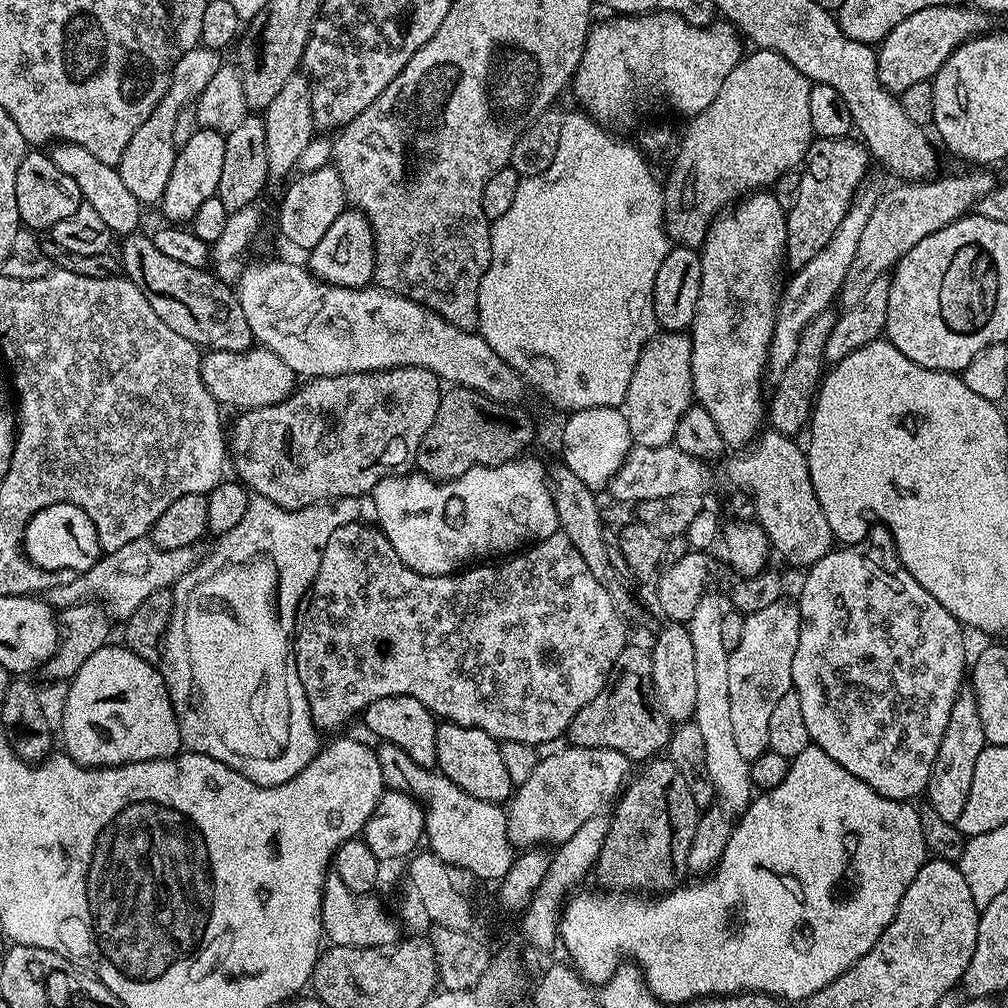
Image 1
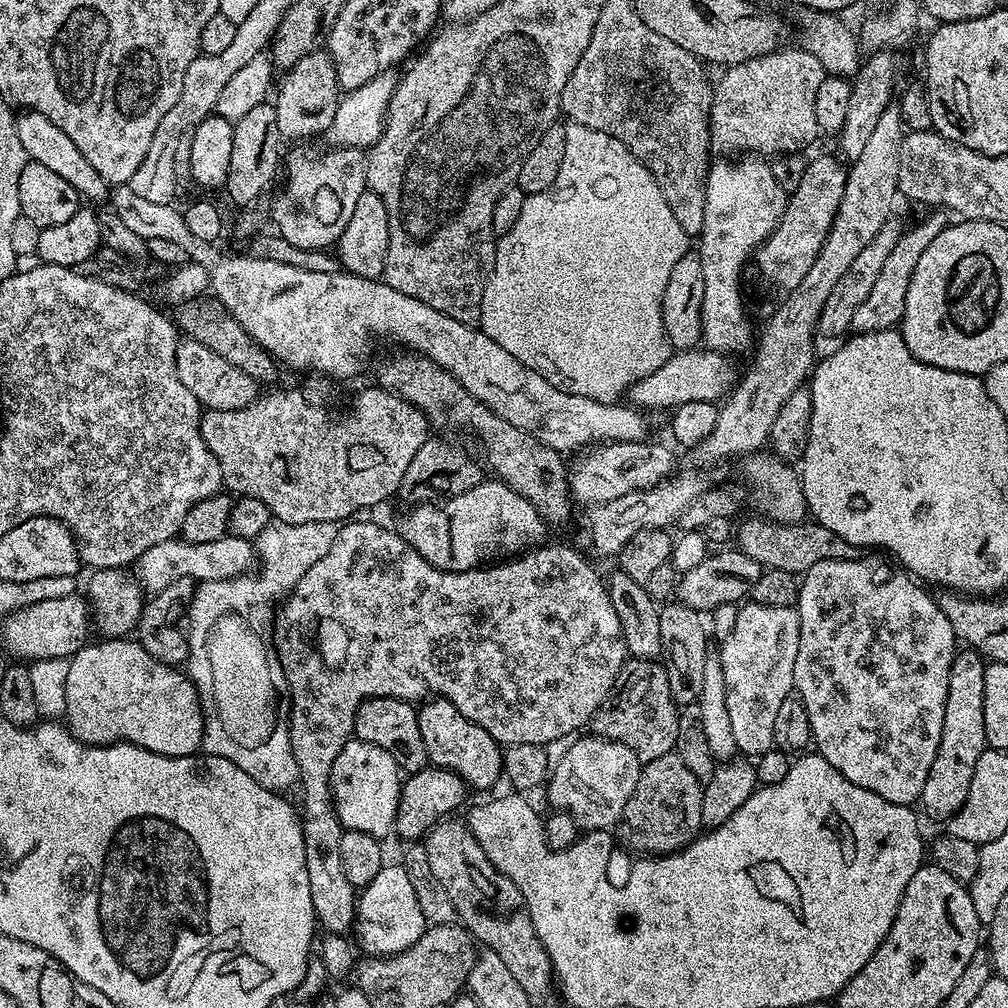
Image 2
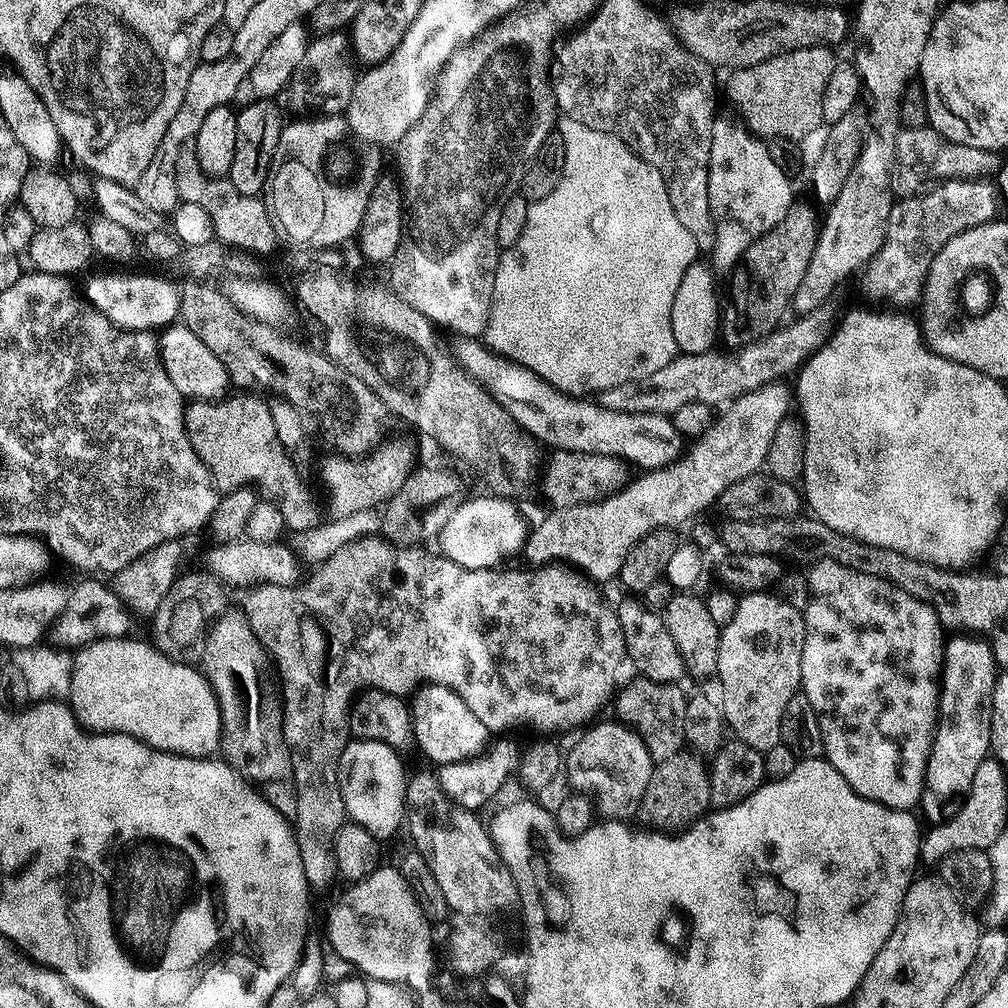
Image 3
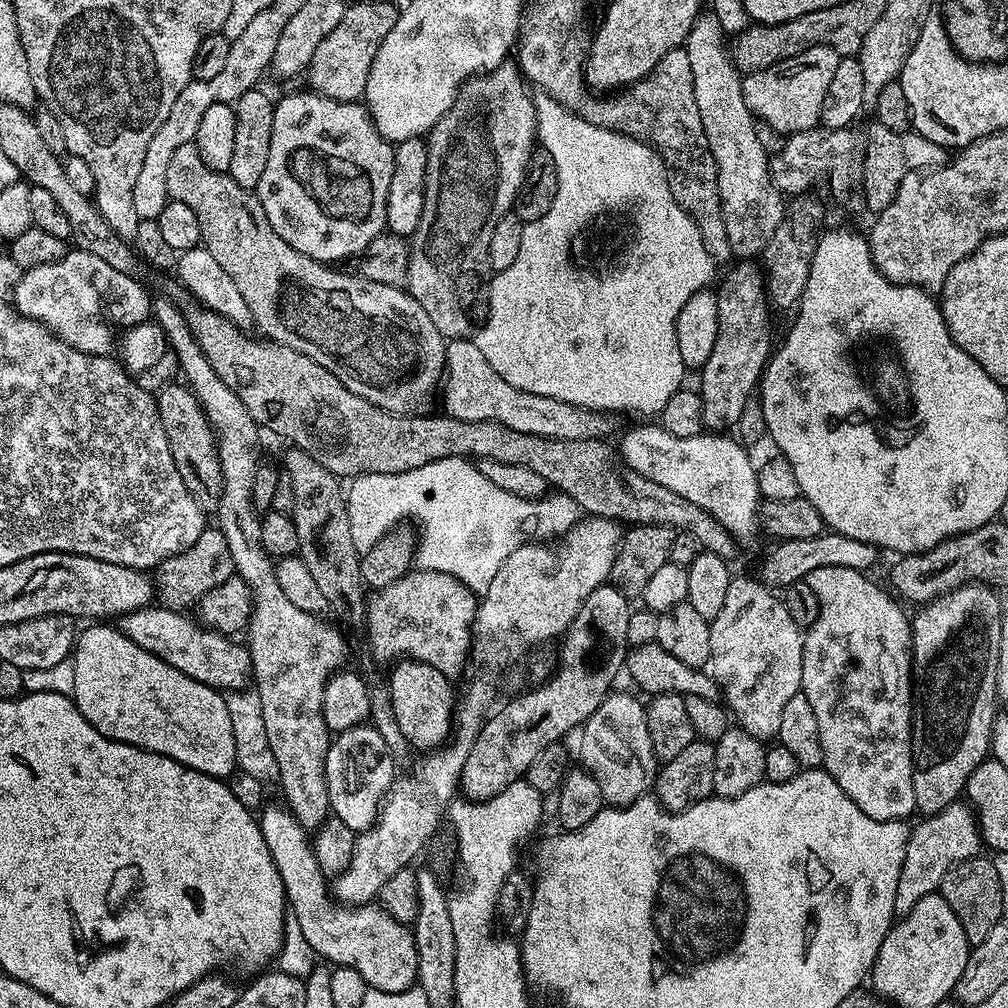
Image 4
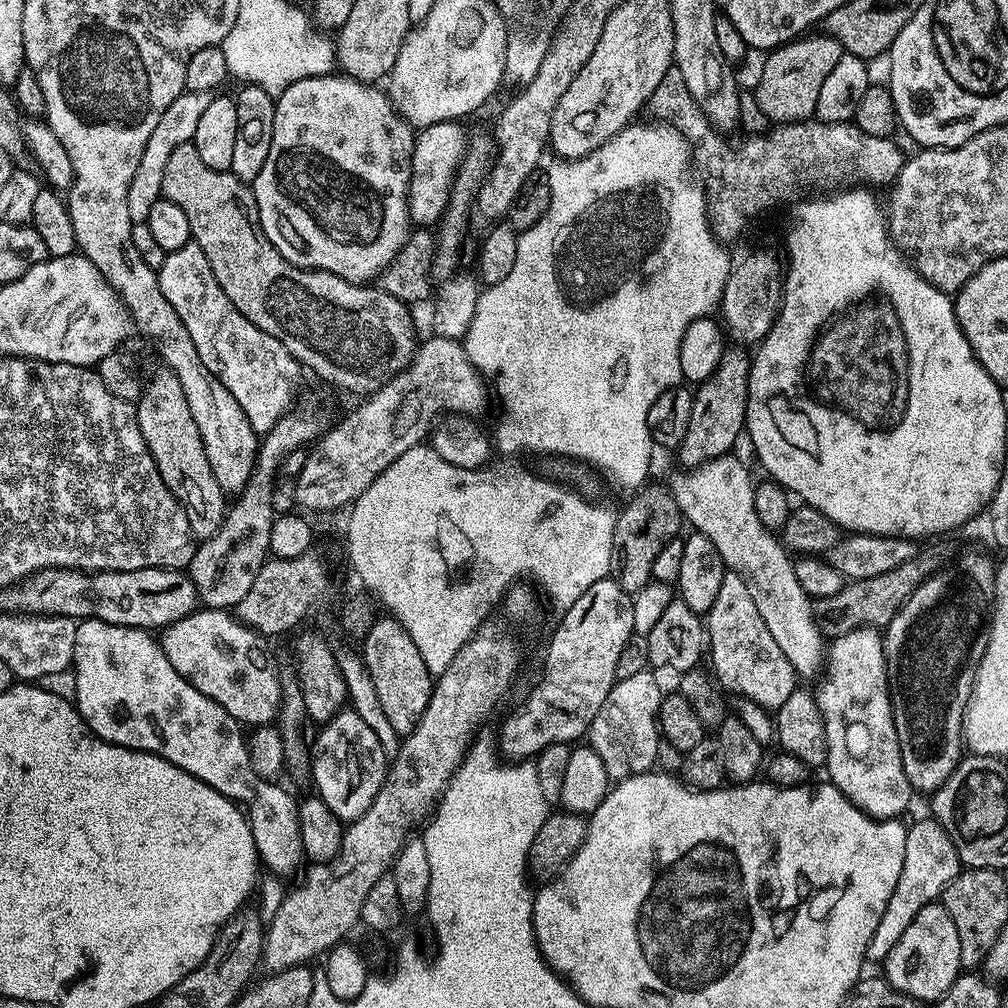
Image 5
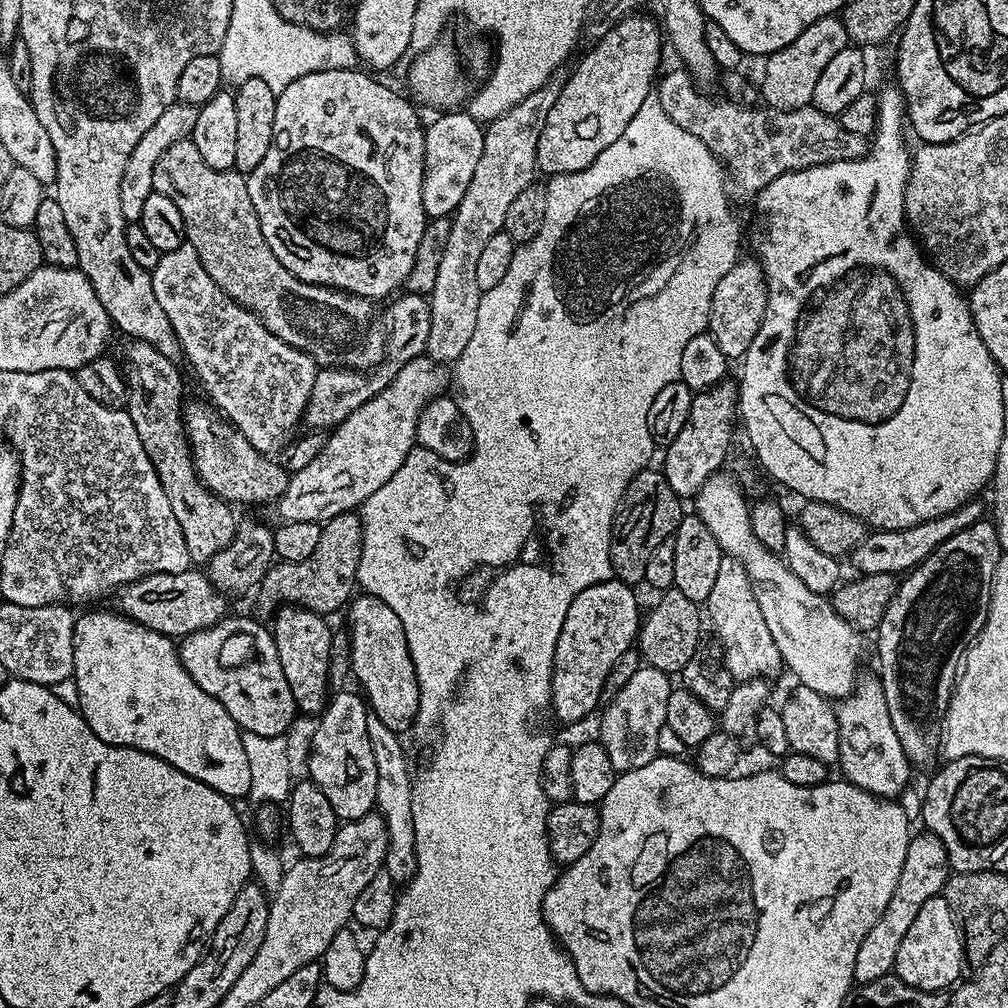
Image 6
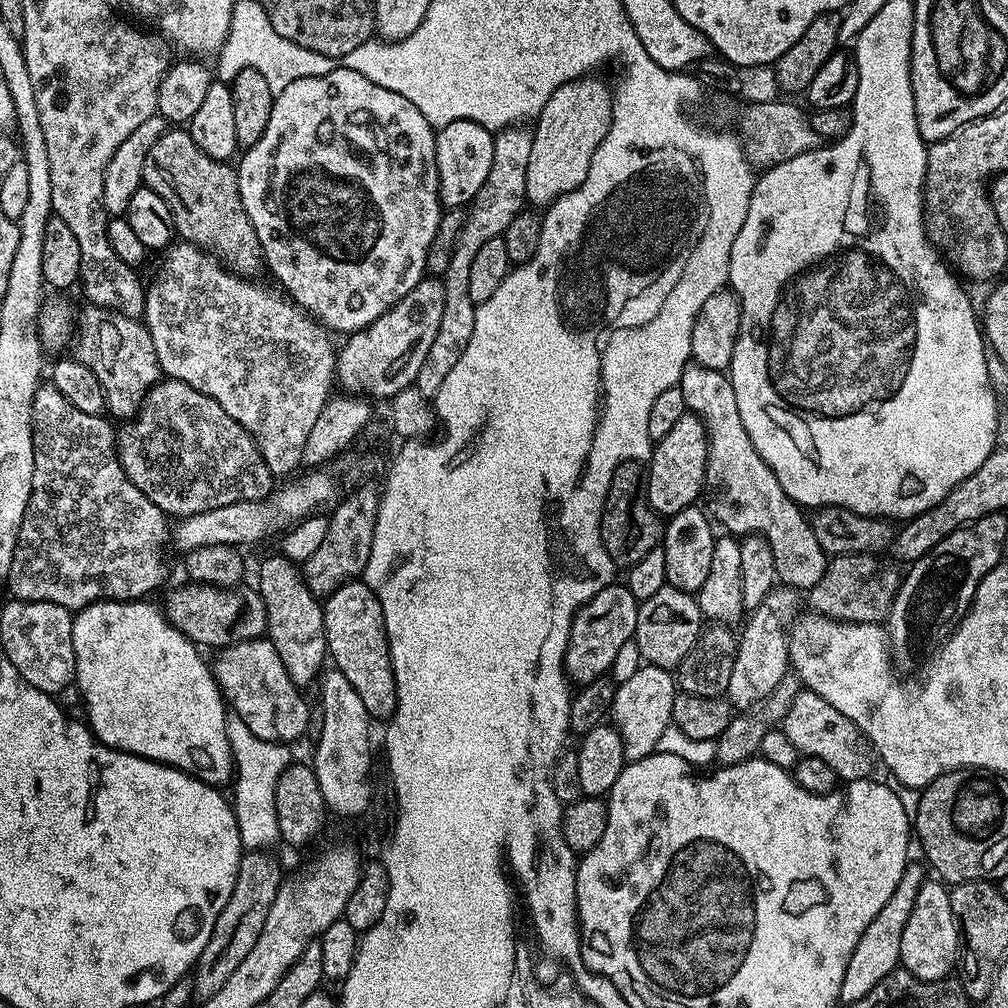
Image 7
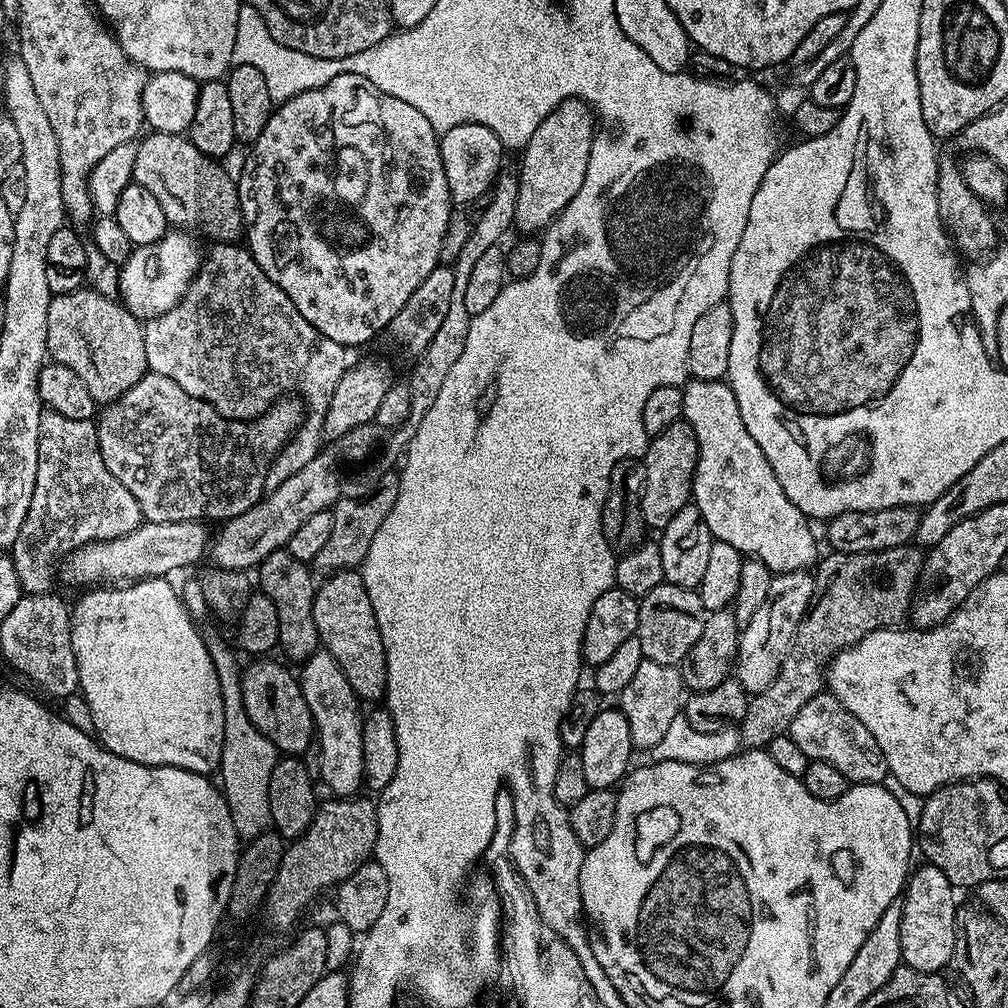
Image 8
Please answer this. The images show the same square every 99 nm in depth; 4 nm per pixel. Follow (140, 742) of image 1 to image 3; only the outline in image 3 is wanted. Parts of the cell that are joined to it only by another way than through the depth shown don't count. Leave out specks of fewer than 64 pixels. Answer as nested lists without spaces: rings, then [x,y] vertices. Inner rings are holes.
[[[132,639],[95,640],[75,653],[67,703],[76,719],[91,731],[133,736],[163,752],[193,756],[199,760],[215,757],[221,751],[222,722],[211,679],[207,675],[204,677],[199,672],[199,667],[171,660],[159,647]]]

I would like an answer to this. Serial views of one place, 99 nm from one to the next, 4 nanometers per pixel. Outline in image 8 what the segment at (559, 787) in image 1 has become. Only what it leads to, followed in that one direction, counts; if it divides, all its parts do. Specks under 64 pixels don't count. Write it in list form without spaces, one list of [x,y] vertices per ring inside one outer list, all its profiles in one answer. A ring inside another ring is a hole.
[[[645,659],[641,662],[630,684],[618,695],[618,710],[624,715],[626,722],[630,722],[633,749],[650,750],[658,746],[658,741],[666,734],[666,729],[672,725],[674,718],[681,715],[685,696],[686,689],[679,667]]]

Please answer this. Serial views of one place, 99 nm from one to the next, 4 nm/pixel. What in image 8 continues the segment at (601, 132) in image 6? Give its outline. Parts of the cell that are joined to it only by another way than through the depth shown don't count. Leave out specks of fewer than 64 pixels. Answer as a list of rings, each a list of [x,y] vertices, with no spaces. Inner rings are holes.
[[[564,100],[559,104],[551,114],[549,114],[543,122],[538,126],[538,130],[534,130],[534,134],[530,138],[530,142],[525,144],[522,149],[524,157],[520,160],[520,168],[518,167],[518,206],[514,210],[514,218],[516,219],[514,228],[515,231],[520,231],[520,234],[540,234],[547,229],[548,225],[560,215],[560,211],[567,206],[570,198],[574,198],[574,194],[578,194],[582,182],[586,178],[586,166],[590,162],[590,150],[592,149],[592,140],[596,137],[596,129],[598,125],[596,117],[591,108],[584,103],[583,100]]]

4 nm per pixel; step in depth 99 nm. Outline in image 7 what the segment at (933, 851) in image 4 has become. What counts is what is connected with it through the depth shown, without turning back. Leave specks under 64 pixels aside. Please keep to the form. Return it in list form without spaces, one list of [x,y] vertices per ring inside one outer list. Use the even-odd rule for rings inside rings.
[[[910,862],[902,870],[902,878],[898,878],[894,894],[890,894],[886,906],[878,910],[874,922],[870,922],[862,938],[858,938],[858,946],[854,946],[854,954],[850,954],[850,963],[846,965],[846,974],[842,974],[842,990],[839,998],[841,1005],[851,1006],[854,1002],[858,1002],[858,998],[866,998],[866,994],[870,994],[870,990],[874,990],[874,986],[878,986],[878,982],[882,982],[882,978],[886,978],[886,974],[893,972],[900,964],[902,930],[906,930],[910,910],[914,910],[914,898],[918,898],[918,890],[922,890],[926,879],[925,865],[920,864]]]

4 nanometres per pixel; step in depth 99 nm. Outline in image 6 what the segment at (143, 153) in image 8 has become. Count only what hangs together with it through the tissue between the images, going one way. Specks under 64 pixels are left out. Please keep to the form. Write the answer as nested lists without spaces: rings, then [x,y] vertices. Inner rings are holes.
[[[190,138],[183,139],[170,146],[154,168],[153,191],[166,194],[173,199],[182,213],[184,233],[187,243],[198,251],[206,274],[226,295],[234,298],[246,310],[257,316],[271,332],[282,342],[310,354],[317,365],[326,368],[355,368],[367,370],[384,361],[384,345],[386,343],[386,328],[376,317],[377,305],[361,296],[350,296],[336,288],[327,288],[321,284],[302,282],[270,250],[266,238],[262,234],[262,226],[258,222],[258,214],[254,210],[254,202],[250,202],[250,190],[245,173],[235,170],[214,170],[206,165],[198,146]]]

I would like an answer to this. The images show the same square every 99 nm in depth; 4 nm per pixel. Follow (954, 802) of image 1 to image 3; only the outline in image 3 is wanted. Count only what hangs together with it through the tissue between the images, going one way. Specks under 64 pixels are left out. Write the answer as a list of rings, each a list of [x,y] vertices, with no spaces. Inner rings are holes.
[[[956,634],[953,636],[956,637],[954,637],[949,644],[947,641],[942,648],[942,675],[938,680],[936,731],[932,734],[932,749],[928,751],[928,765],[924,771],[924,793],[920,796],[920,803],[918,805],[919,811],[924,811],[924,816],[928,819],[927,823],[929,825],[942,823],[942,821],[949,815],[954,801],[957,798],[963,797],[970,790],[970,786],[974,782],[974,773],[978,771],[978,766],[982,766],[984,760],[989,759],[992,746],[992,695],[994,694],[994,686],[996,685],[996,677],[998,675],[998,665],[994,658],[994,654],[992,653],[992,645],[988,643],[987,639],[981,638],[976,634]]]

